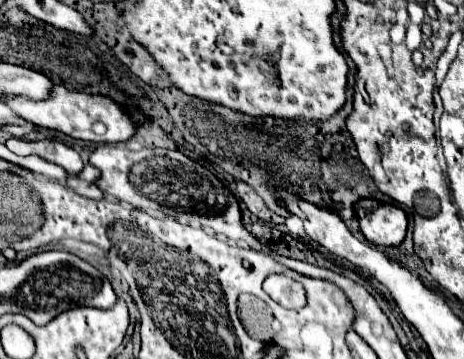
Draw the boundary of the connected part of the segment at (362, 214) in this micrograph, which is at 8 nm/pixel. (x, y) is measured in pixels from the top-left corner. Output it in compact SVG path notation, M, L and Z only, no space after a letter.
M364 198L354 206L360 232L374 246L400 246L406 236L406 214L394 204Z

